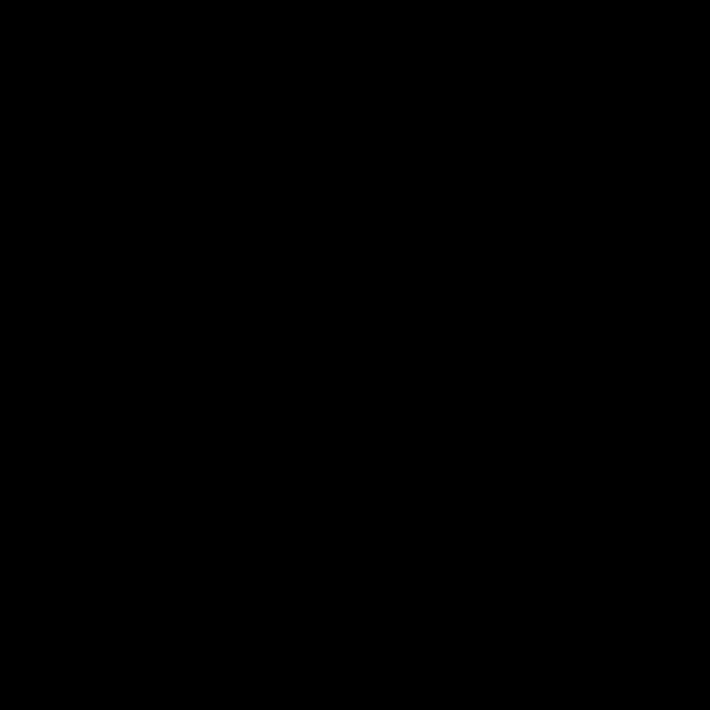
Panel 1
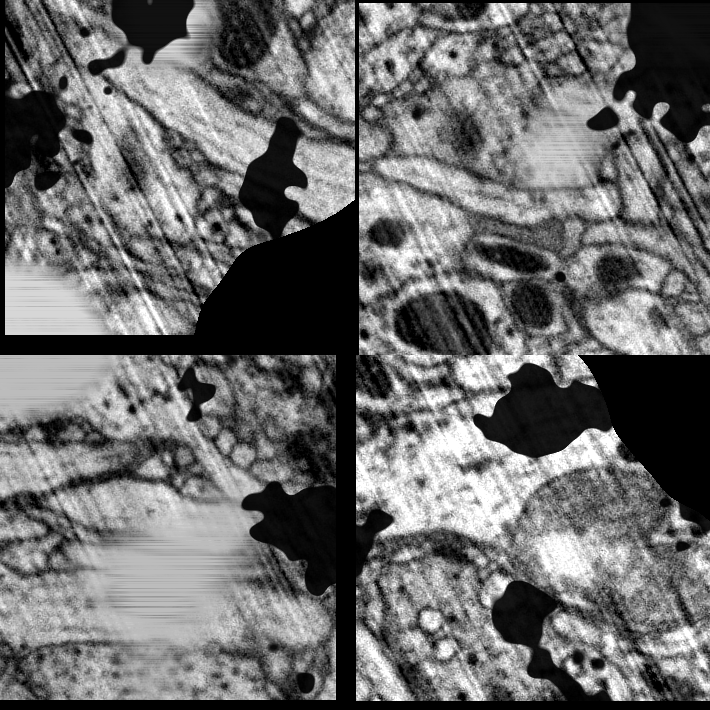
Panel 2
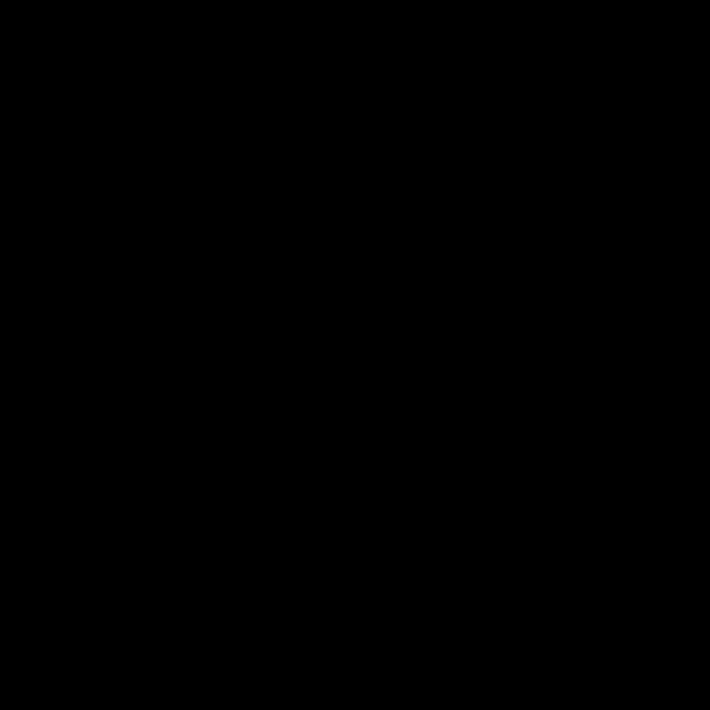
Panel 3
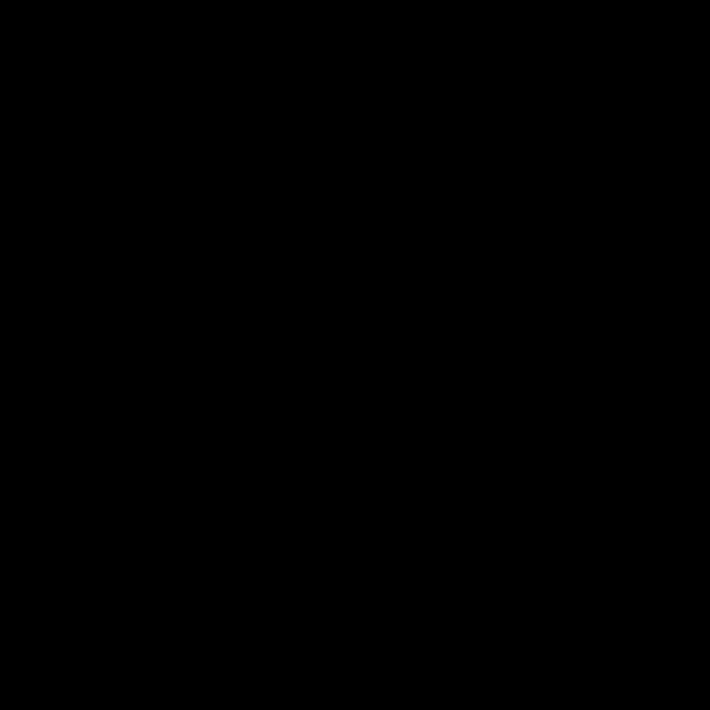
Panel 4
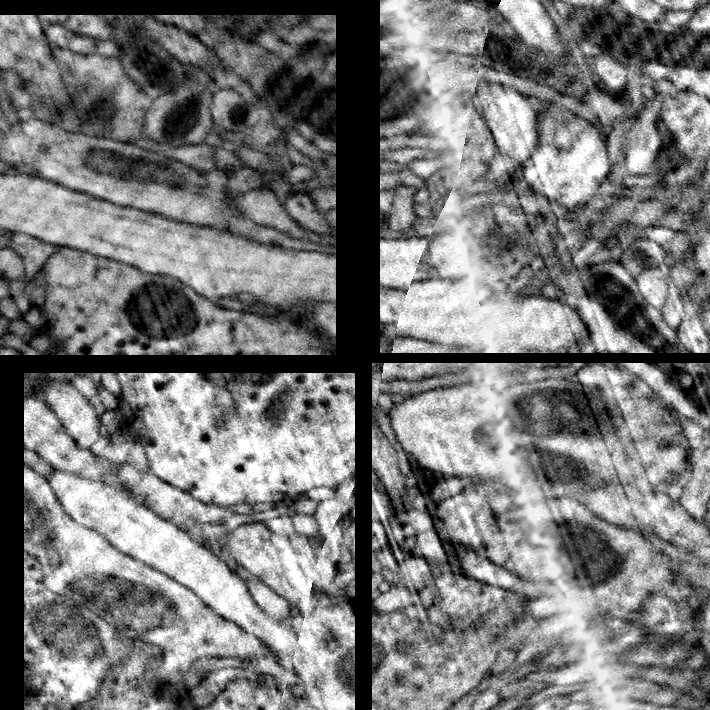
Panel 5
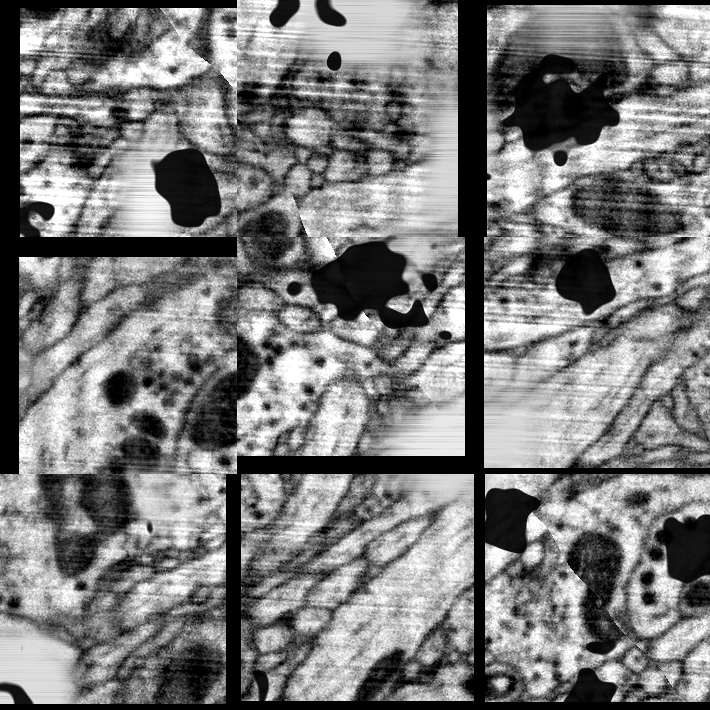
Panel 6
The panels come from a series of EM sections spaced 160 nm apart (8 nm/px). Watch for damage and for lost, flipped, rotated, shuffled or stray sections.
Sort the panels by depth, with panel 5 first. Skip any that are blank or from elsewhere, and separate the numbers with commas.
5, 2, 6

